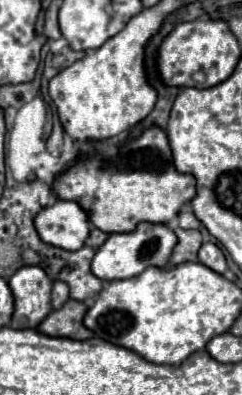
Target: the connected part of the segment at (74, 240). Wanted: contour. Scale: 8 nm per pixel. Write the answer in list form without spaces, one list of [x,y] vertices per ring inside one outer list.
[[[58,199],[54,205],[44,207],[34,223],[42,241],[66,251],[82,249],[90,235],[88,211],[84,211],[76,201]]]

